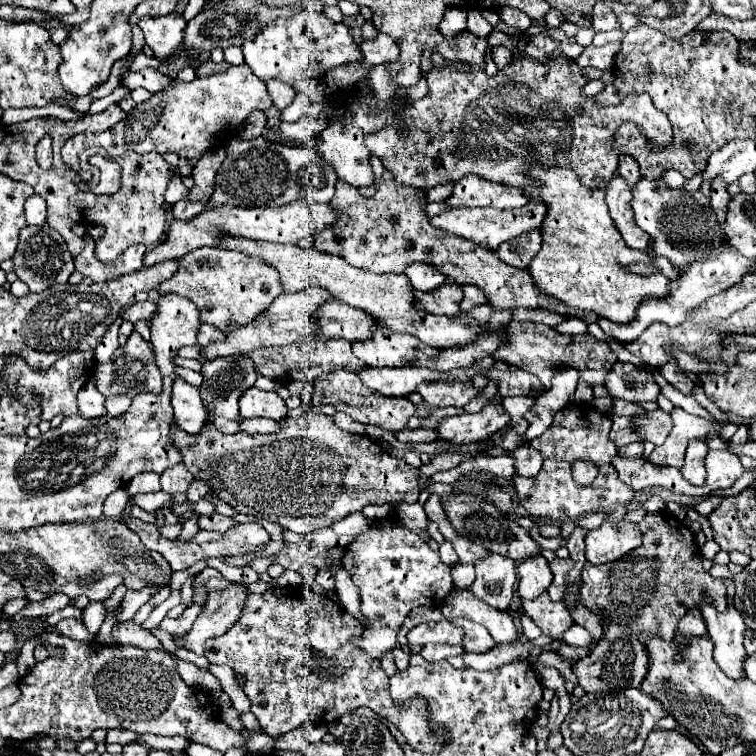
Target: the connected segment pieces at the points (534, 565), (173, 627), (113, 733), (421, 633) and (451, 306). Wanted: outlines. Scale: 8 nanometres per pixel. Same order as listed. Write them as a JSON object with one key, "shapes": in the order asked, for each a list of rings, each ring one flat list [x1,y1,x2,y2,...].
{"shapes":[[[529,557,519,565,519,597,521,599,535,599,539,597,553,581,553,573,545,557]],[[191,605,191,607,187,607,187,609,183,611,183,615,177,617,177,619,165,617,159,627,165,629,165,631,169,631,173,637,183,637,183,635,191,629,191,625,195,623,195,619,201,615,201,611,203,611,203,605]],[[111,729,107,735,107,743,125,745,127,741,141,741,141,735,133,733,133,731,121,731,121,729]],[[443,619,437,623,421,623,413,627,407,635,411,645,427,645,427,643,449,643,459,645,463,641,463,629,455,627,451,621]],[[455,281,443,283,443,287,435,291,415,291,415,305,421,311,433,311,435,315,459,315,459,303,463,299,461,285]]]}

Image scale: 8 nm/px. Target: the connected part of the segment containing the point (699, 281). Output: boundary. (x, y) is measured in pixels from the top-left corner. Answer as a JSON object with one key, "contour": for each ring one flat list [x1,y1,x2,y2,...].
{"contour":[[727,249,707,261,699,261,699,263,693,263,689,269,685,269,681,273,679,279,671,281,671,291,665,297,649,297,641,303,639,311,637,311,637,319,633,323,627,323,627,325,617,325,617,323,611,323,607,319,599,319,599,327,611,335,615,341,621,341,621,343,629,343,629,341,635,341,651,323,659,321,659,323,665,323,669,327,677,327,681,325,683,321,687,321,687,315,697,309,705,299,709,299,711,295,717,295,729,287,733,287,745,273,749,273,751,269,751,259,745,259,743,255,739,255,735,249]]}

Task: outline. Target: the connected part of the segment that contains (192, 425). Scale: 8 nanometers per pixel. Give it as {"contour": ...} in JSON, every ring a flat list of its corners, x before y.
{"contour":[[181,377,173,383,171,405,175,411,175,423,189,435,195,435,207,421,207,413,203,413,203,401,199,389,185,383]]}

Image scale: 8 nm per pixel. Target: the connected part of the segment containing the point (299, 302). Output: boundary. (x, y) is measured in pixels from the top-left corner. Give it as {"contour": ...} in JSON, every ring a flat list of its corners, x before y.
{"contour":[[307,287,307,289,299,291,299,293,283,293,253,323,243,325,243,327,235,325,231,329,231,335,225,335,227,339,223,343,213,343,209,347,203,347,201,355,205,355,207,359,215,359,215,357,251,353,251,351,255,351,259,347,293,343,299,337,311,335,315,331,315,325,317,325,317,307,321,307,329,299,331,299,331,295,329,295,329,291,323,291,323,287]]}

